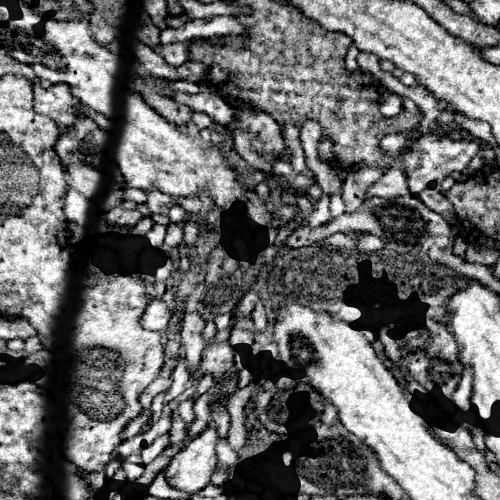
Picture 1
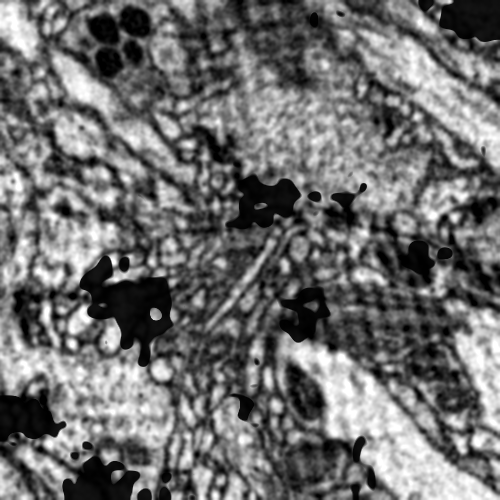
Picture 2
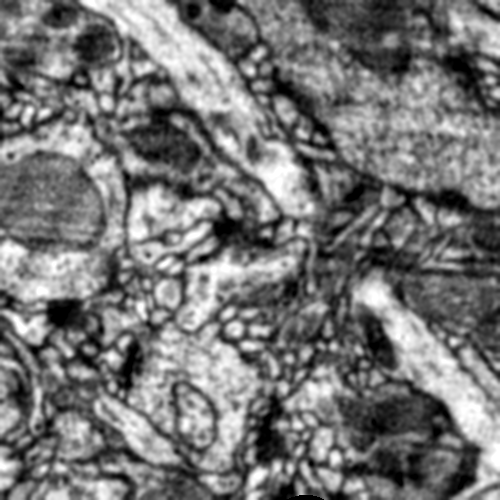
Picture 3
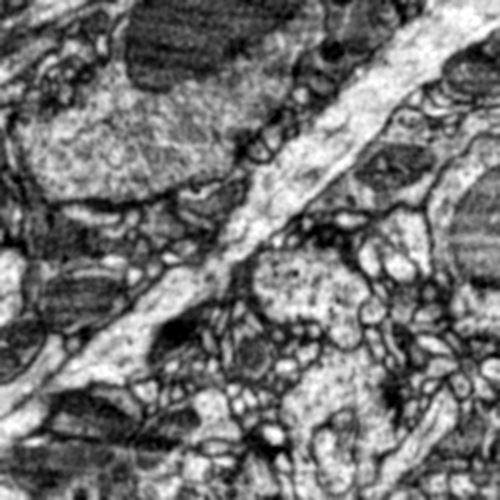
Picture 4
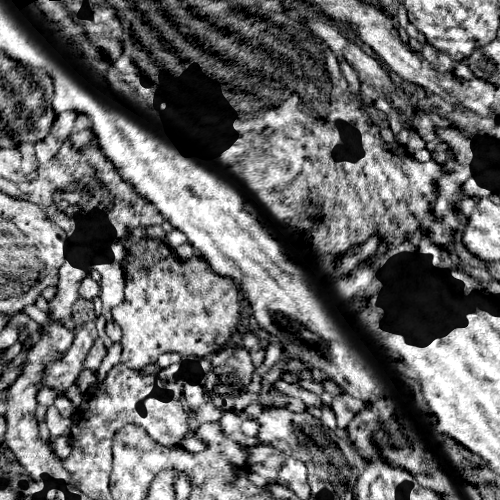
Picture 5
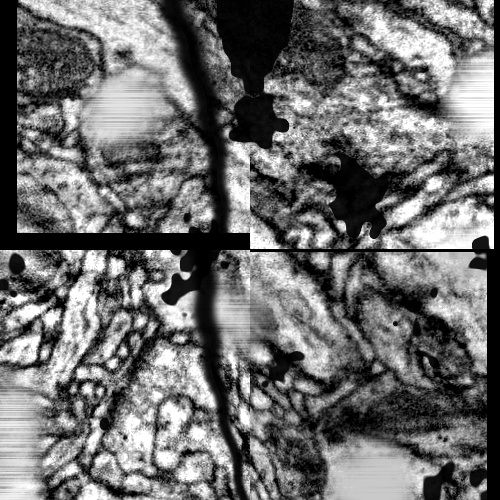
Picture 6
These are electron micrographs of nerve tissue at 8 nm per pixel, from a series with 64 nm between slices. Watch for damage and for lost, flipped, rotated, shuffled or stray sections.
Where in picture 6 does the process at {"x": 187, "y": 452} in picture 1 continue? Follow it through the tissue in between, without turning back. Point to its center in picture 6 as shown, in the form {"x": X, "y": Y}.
{"x": 262, "y": 460}

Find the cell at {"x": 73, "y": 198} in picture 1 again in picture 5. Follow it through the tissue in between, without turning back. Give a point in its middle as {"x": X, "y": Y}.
{"x": 89, "y": 289}

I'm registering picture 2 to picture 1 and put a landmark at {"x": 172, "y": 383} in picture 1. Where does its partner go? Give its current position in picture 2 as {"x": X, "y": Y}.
{"x": 195, "y": 433}

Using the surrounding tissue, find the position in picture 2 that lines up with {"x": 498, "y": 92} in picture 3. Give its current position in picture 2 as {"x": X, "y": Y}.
{"x": 411, "y": 122}

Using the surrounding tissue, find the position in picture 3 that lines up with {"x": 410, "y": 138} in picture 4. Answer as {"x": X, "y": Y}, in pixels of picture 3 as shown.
{"x": 149, "y": 112}

